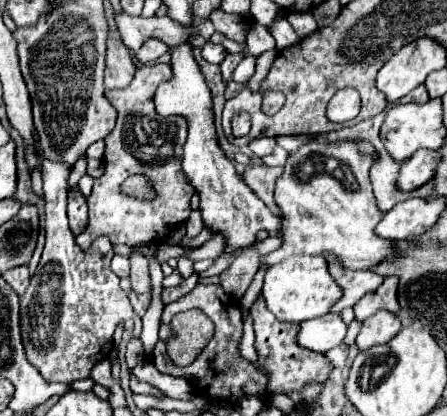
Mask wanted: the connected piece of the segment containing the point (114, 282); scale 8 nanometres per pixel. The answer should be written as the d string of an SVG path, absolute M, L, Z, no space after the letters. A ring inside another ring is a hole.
M50 160L42 162L42 182L44 182L44 214L46 214L46 246L40 264L30 280L28 290L20 298L20 336L28 362L50 382L74 382L90 376L94 364L108 358L114 342L114 330L120 322L134 316L126 292L120 288L120 278L110 270L110 260L114 258L112 244L106 236L94 240L94 248L80 250L68 228L66 218L66 180L70 170L66 164L54 164Z

